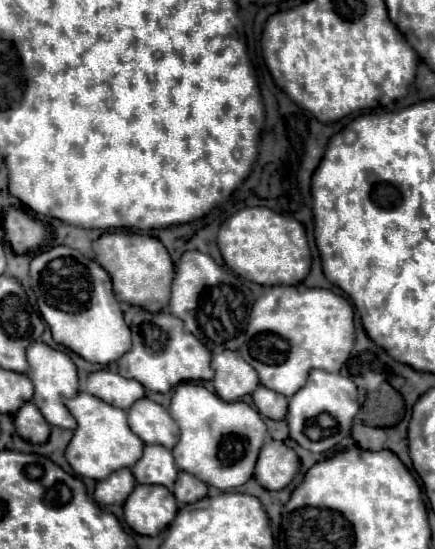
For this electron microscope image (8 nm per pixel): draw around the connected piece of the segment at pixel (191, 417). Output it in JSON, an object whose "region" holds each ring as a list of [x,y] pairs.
{"region":[[[182,382],[174,388],[170,416],[180,428],[180,440],[172,450],[180,470],[220,490],[242,486],[252,478],[258,452],[266,438],[266,424],[254,408],[246,402],[224,402],[200,384]]]}

